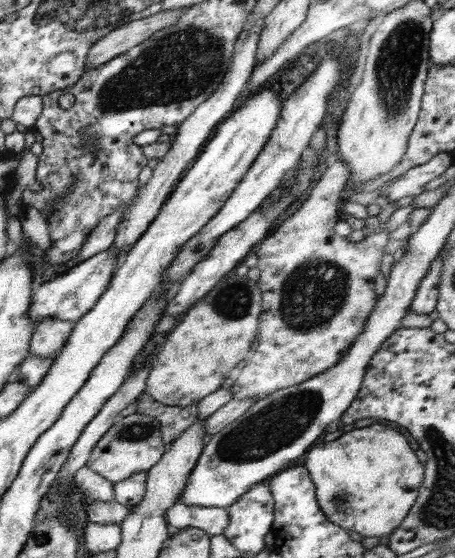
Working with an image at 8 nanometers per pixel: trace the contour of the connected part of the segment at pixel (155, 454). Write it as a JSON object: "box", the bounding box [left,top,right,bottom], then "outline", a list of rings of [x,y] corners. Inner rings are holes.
{"box":[87,412,166,483],"outline":[[[136,412],[116,420],[92,450],[87,461],[88,469],[92,469],[114,483],[130,478],[132,474],[140,471],[150,470],[166,453],[162,429],[158,423],[159,420],[155,416],[140,415]]]}

